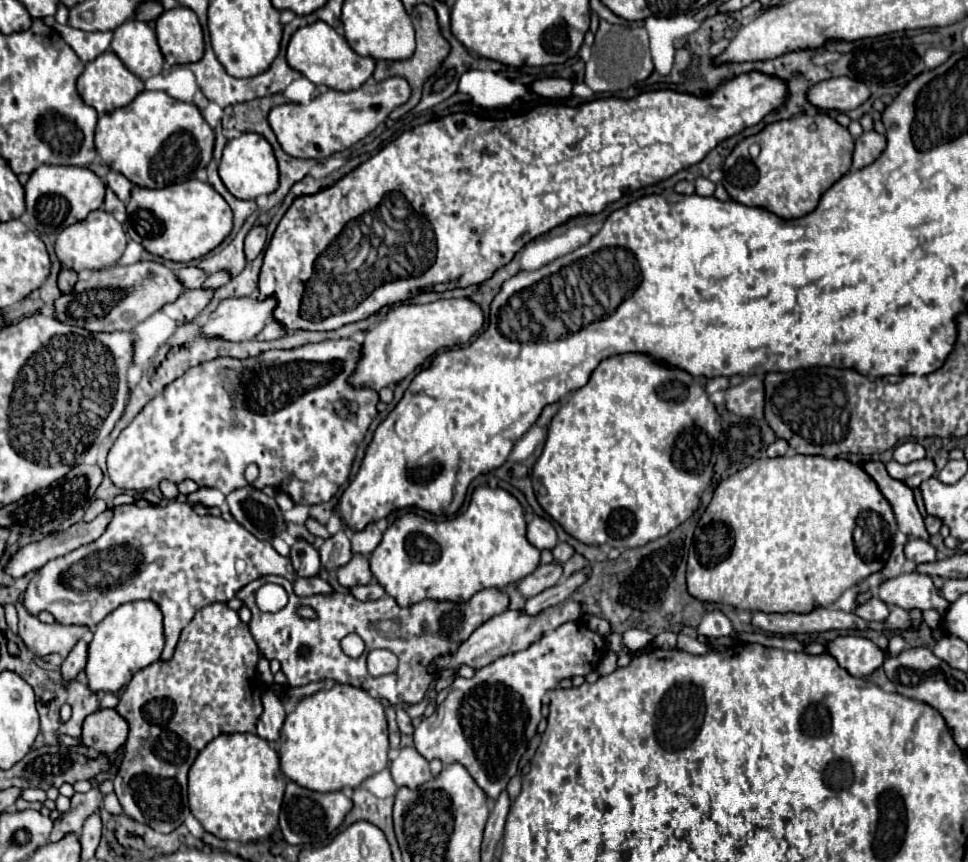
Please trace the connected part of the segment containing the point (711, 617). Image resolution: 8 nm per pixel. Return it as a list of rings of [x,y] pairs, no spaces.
[[[714,609],[714,611],[708,611],[702,615],[702,621],[700,625],[696,627],[700,635],[704,637],[728,637],[732,635],[732,623],[730,619],[720,611],[720,609]]]

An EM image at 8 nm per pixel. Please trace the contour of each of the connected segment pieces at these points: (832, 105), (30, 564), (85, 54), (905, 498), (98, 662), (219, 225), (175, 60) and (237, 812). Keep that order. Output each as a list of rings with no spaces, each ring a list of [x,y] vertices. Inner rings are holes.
[[[836,77],[816,83],[808,91],[808,101],[818,109],[838,109],[850,111],[860,107],[870,97],[870,89],[862,81],[850,77]]]
[[[104,511],[90,523],[78,521],[62,533],[52,533],[52,535],[44,537],[42,541],[28,543],[28,545],[20,547],[14,553],[14,557],[8,559],[6,569],[4,569],[6,575],[10,575],[14,579],[24,577],[26,573],[36,571],[42,565],[46,565],[50,559],[62,557],[62,555],[66,555],[66,553],[70,553],[82,545],[96,541],[104,533],[110,519],[112,519],[112,511]]]
[[[45,17],[44,23],[53,29],[56,29],[62,39],[74,49],[74,53],[84,61],[92,61],[98,55],[102,55],[104,51],[110,49],[110,41],[112,41],[112,31],[94,31],[94,33],[86,33],[80,29],[74,29],[70,25],[62,25],[56,23],[54,17]]]
[[[868,461],[864,465],[866,473],[876,481],[876,485],[880,487],[882,495],[890,501],[894,515],[898,519],[898,529],[908,535],[908,537],[918,537],[918,539],[930,539],[926,525],[924,525],[924,517],[918,511],[918,505],[914,501],[914,493],[912,489],[902,483],[902,481],[894,481],[888,473],[884,463],[880,461]]]
[[[150,599],[132,601],[120,605],[116,611],[106,615],[94,631],[94,639],[88,645],[86,677],[92,691],[120,691],[140,669],[160,659],[164,649],[164,627],[162,611]]]
[[[188,179],[164,189],[132,187],[132,197],[126,205],[128,219],[124,223],[130,239],[140,243],[152,255],[170,261],[194,261],[216,249],[232,231],[232,213],[224,197],[210,185],[198,179]]]
[[[174,7],[156,19],[156,37],[168,65],[186,65],[202,59],[204,39],[192,9]]]
[[[222,733],[196,757],[188,773],[188,803],[202,827],[224,841],[266,839],[278,825],[284,797],[278,753],[254,733]]]

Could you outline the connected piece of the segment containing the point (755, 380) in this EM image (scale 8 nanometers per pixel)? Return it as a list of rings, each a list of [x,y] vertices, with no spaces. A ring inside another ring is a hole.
[[[758,375],[746,377],[740,385],[726,389],[726,409],[752,419],[764,419],[762,405],[764,405],[764,381]]]

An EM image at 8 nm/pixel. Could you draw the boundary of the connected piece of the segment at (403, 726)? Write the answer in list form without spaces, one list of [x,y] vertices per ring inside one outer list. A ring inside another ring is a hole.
[[[398,707],[398,709],[396,709],[396,719],[398,719],[398,727],[400,727],[400,731],[402,731],[402,733],[406,733],[406,735],[412,735],[412,733],[414,733],[412,721],[410,721],[408,713],[406,713],[402,707]]]

